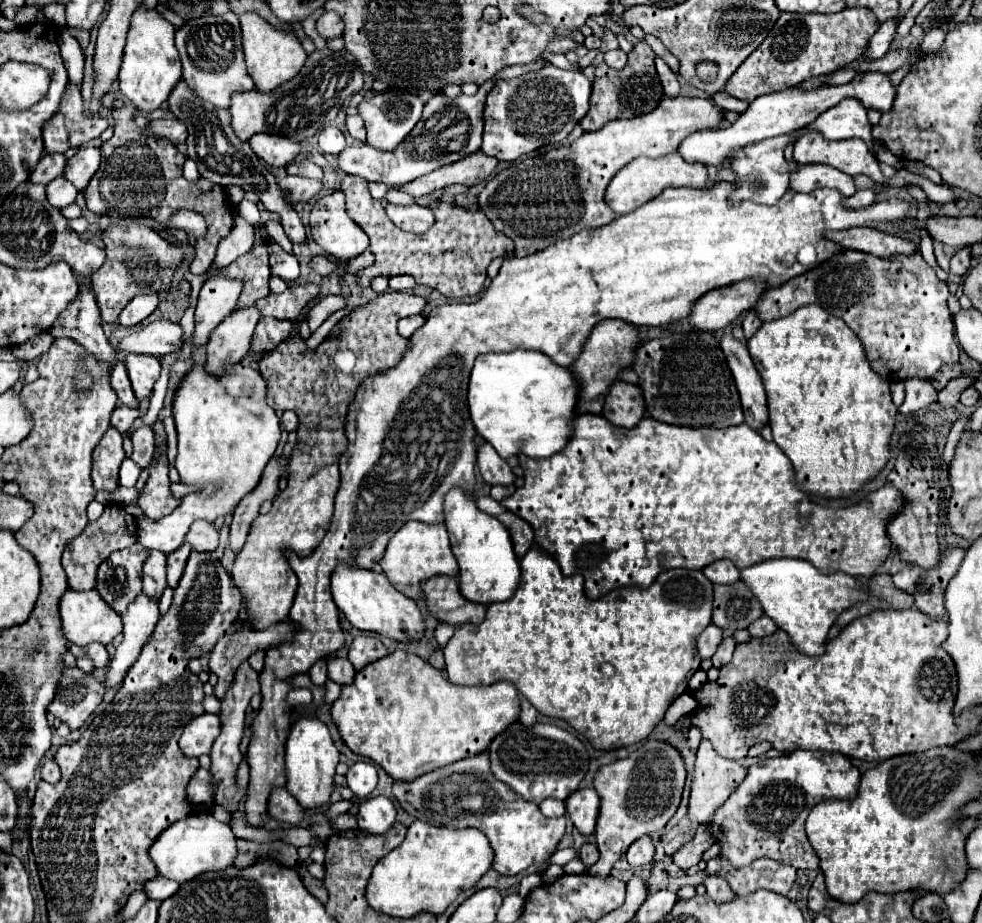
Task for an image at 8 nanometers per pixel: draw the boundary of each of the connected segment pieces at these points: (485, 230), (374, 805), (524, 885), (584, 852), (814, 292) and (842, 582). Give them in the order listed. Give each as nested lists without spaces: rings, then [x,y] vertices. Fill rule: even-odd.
[[[347,175],[341,181],[341,191],[347,195],[347,213],[349,217],[369,235],[375,251],[375,263],[369,271],[357,275],[359,285],[367,287],[373,277],[393,277],[393,275],[411,275],[419,285],[427,285],[447,299],[473,297],[481,291],[485,283],[485,271],[497,253],[501,257],[509,253],[507,243],[503,243],[501,232],[497,232],[493,223],[485,217],[485,213],[463,209],[451,201],[437,199],[429,203],[429,209],[435,215],[435,225],[421,233],[405,233],[391,223],[383,205],[369,195],[367,183],[361,177]],[[423,261],[423,263],[421,263]],[[423,265],[423,267],[419,267]],[[423,271],[423,273],[419,273]]]
[[[369,797],[359,803],[357,823],[359,829],[373,835],[381,835],[395,823],[395,815],[397,811],[387,797]]]
[[[535,873],[535,875],[527,875],[527,877],[523,877],[523,881],[521,881],[521,887],[519,887],[519,893],[523,895],[523,897],[527,897],[535,887],[539,887],[541,885],[541,877]]]
[[[583,845],[581,847],[581,857],[579,857],[581,861],[585,861],[585,867],[589,869],[593,863],[597,863],[597,859],[599,859],[599,851],[597,851],[597,847],[595,845]]]
[[[841,251],[841,255],[767,291],[755,305],[755,311],[763,321],[775,321],[803,305],[821,305],[855,331],[871,369],[889,383],[895,383],[911,377],[931,379],[947,363],[959,361],[947,299],[947,283],[937,279],[935,269],[919,253],[879,259],[861,251]]]
[[[769,559],[743,569],[741,579],[761,601],[765,615],[771,617],[779,629],[787,631],[791,641],[807,655],[825,653],[829,629],[841,611],[849,609],[853,603],[869,599],[869,587],[855,577],[845,573],[825,575],[801,559]]]

